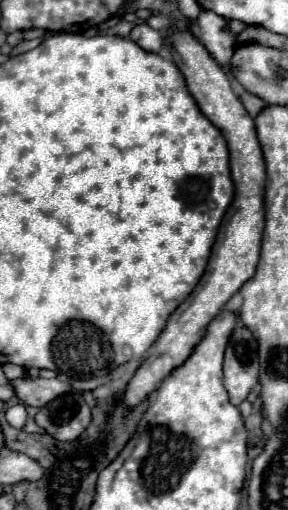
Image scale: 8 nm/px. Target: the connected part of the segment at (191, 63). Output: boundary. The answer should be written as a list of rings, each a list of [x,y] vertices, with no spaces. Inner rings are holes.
[[[170,32],[166,36],[166,42],[170,44],[172,56],[180,68],[180,72],[186,78],[186,84],[198,102],[202,114],[224,134],[230,150],[230,172],[234,182],[234,200],[228,206],[224,220],[218,228],[218,238],[212,248],[210,262],[206,266],[204,276],[200,278],[198,286],[192,290],[192,294],[170,314],[166,328],[154,342],[154,346],[148,352],[148,358],[140,364],[132,380],[128,382],[128,388],[124,392],[122,406],[128,406],[128,410],[140,406],[158,386],[176,370],[176,366],[182,366],[188,360],[188,354],[196,348],[196,342],[204,338],[204,330],[208,328],[208,322],[222,310],[222,306],[240,290],[240,286],[254,276],[258,256],[260,256],[260,242],[264,232],[264,186],[266,186],[266,170],[264,170],[264,158],[262,150],[256,138],[254,120],[244,110],[240,98],[234,94],[230,86],[230,76],[216,64],[216,60],[208,54],[208,50],[192,38],[190,32]]]

